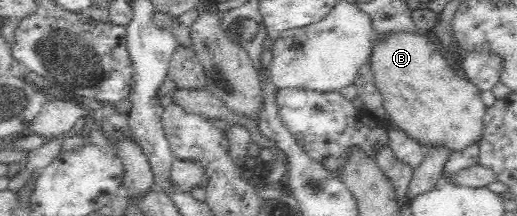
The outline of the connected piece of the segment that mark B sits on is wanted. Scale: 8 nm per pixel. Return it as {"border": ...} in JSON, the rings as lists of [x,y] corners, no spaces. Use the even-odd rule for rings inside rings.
{"border":[[[392,30],[392,33],[373,33],[369,68],[372,70],[375,86],[383,99],[385,115],[395,123],[404,135],[417,140],[422,146],[446,144],[452,151],[462,151],[478,143],[484,133],[484,115],[487,106],[480,98],[480,88],[466,78],[457,67],[451,65],[432,38],[412,30]]]}

